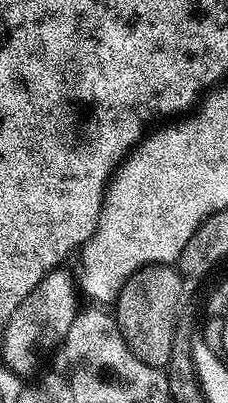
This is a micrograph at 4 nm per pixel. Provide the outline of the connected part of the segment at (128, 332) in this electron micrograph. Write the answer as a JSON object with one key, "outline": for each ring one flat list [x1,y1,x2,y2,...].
{"outline":[[148,264,141,268,120,290,112,312,118,322,118,328,124,334,124,342,144,362,153,368,165,369,172,354,172,342,176,335,174,329,174,311,178,308,178,299,182,296,183,277,177,267,168,264]]}

